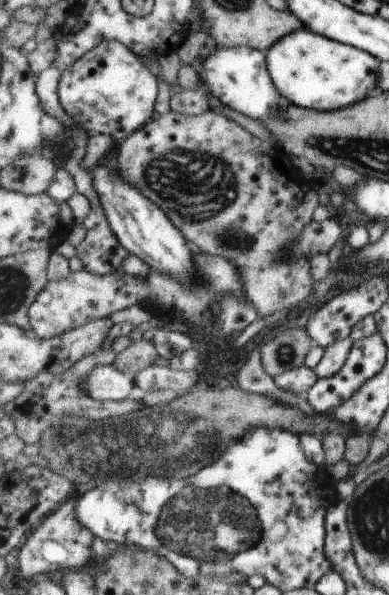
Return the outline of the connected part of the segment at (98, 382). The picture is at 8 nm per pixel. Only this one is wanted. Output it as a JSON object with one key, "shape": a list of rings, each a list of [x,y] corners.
{"shape":[[[114,365],[97,366],[85,382],[85,391],[99,401],[123,401],[136,383],[133,378],[116,370]]]}

